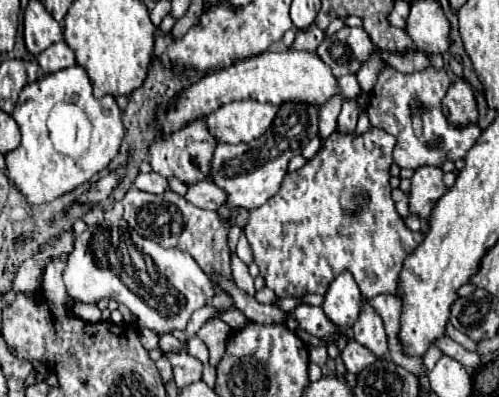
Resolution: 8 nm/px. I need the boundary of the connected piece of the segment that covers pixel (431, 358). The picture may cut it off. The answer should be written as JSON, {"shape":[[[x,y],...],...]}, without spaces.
{"shape":[[[433,343],[433,345],[429,345],[429,349],[427,349],[427,353],[423,355],[423,361],[425,361],[425,367],[431,371],[433,369],[433,365],[439,361],[439,357],[441,357],[443,353],[439,351],[439,347]]]}

